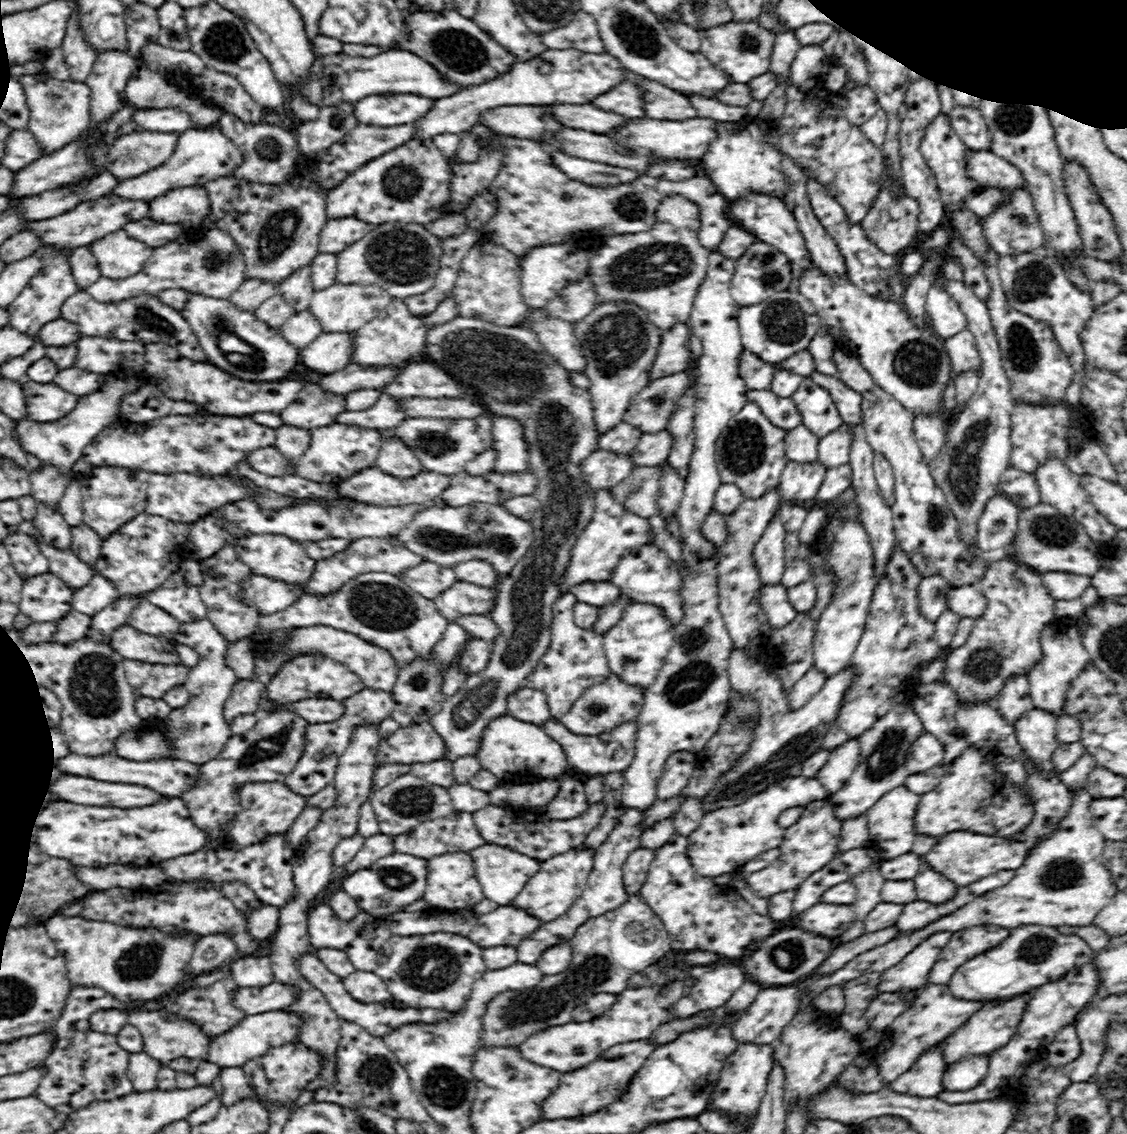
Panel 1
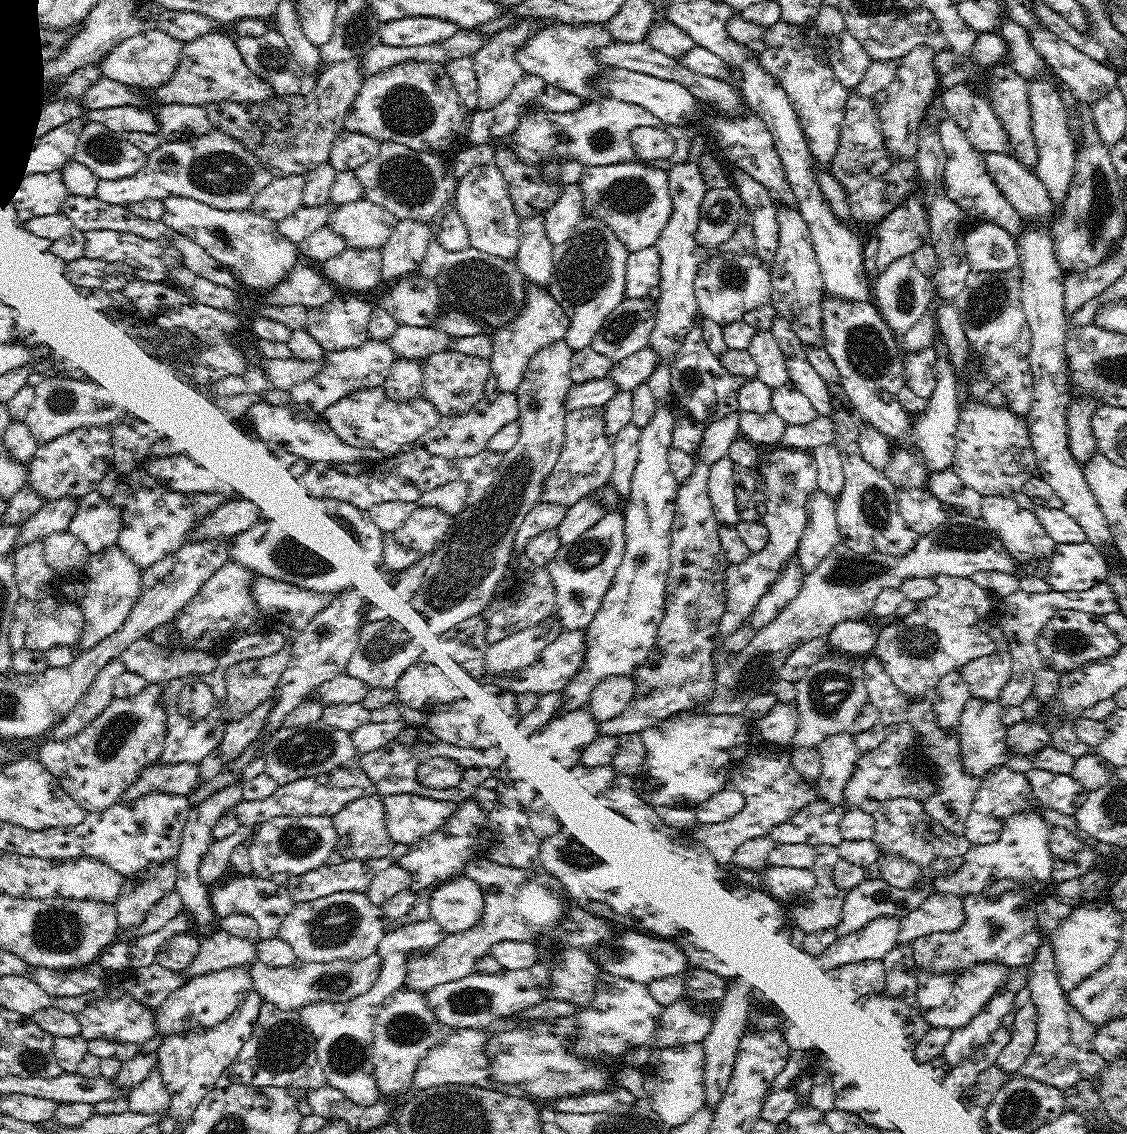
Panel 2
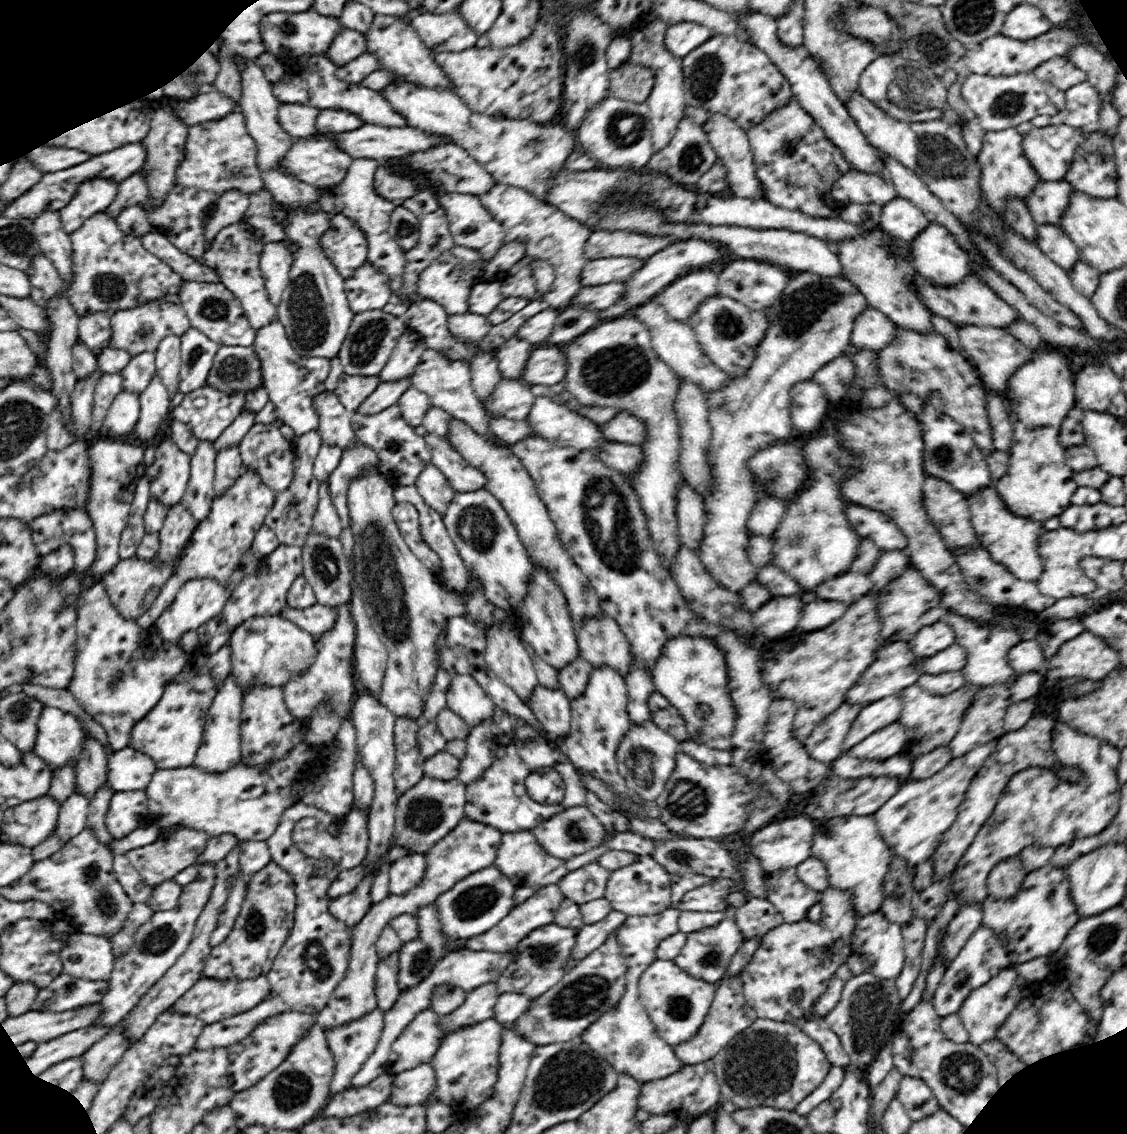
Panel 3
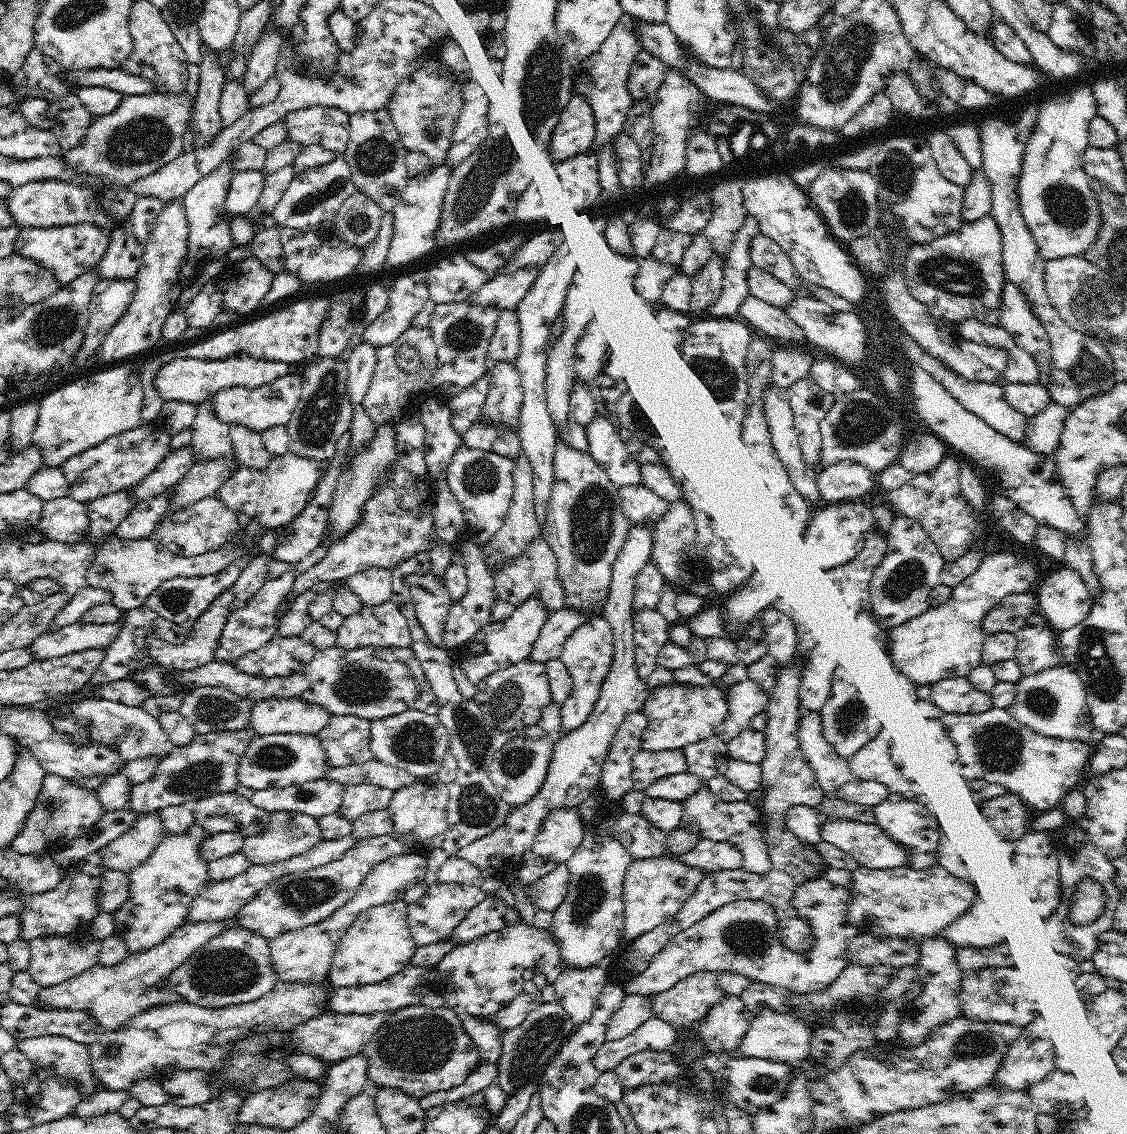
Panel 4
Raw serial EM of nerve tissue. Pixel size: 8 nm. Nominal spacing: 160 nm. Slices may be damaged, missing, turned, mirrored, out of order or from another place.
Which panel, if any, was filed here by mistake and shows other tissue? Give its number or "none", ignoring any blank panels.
none

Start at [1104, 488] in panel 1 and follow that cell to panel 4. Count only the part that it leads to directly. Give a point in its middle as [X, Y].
[1027, 399]

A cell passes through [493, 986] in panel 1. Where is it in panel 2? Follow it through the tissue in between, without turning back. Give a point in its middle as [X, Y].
[344, 1043]

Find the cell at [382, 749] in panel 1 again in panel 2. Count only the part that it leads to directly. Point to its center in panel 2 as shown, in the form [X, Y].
[343, 690]

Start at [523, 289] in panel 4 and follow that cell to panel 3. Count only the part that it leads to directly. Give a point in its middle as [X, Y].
[387, 394]

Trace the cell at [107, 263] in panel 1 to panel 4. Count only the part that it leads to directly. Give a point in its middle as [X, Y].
[8, 133]

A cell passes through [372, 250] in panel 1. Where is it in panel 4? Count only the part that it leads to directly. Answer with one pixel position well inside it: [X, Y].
[328, 127]

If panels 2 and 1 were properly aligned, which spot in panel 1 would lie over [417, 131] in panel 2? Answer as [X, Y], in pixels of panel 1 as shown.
[414, 204]

